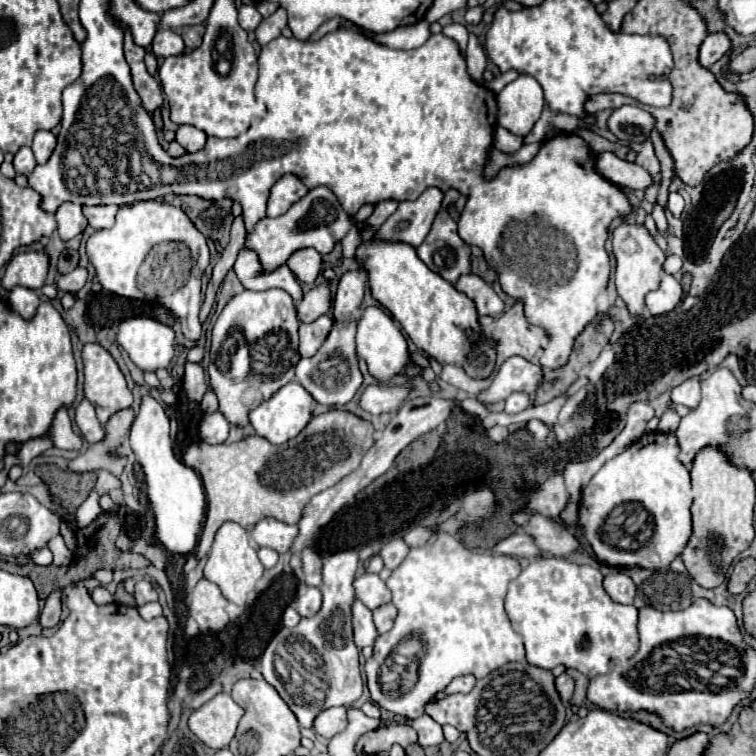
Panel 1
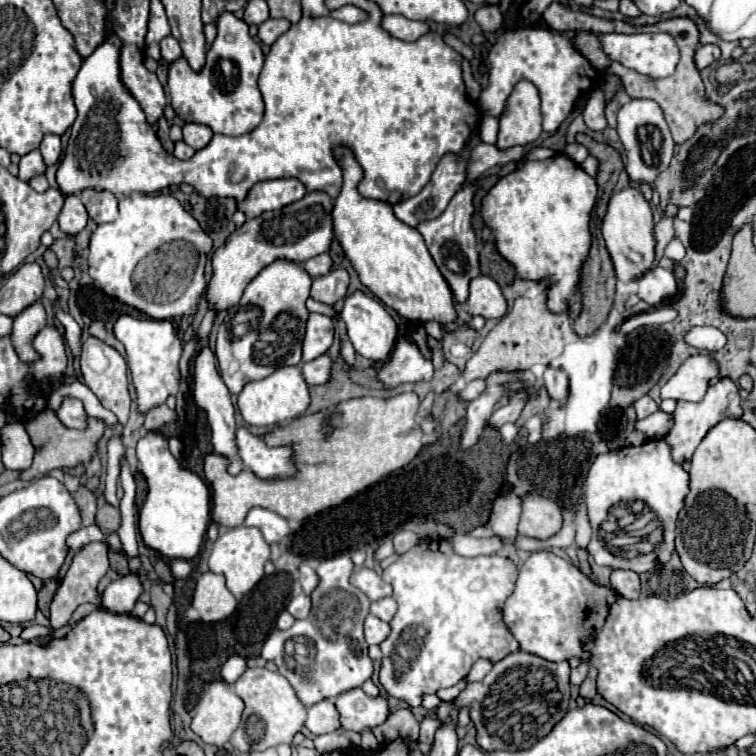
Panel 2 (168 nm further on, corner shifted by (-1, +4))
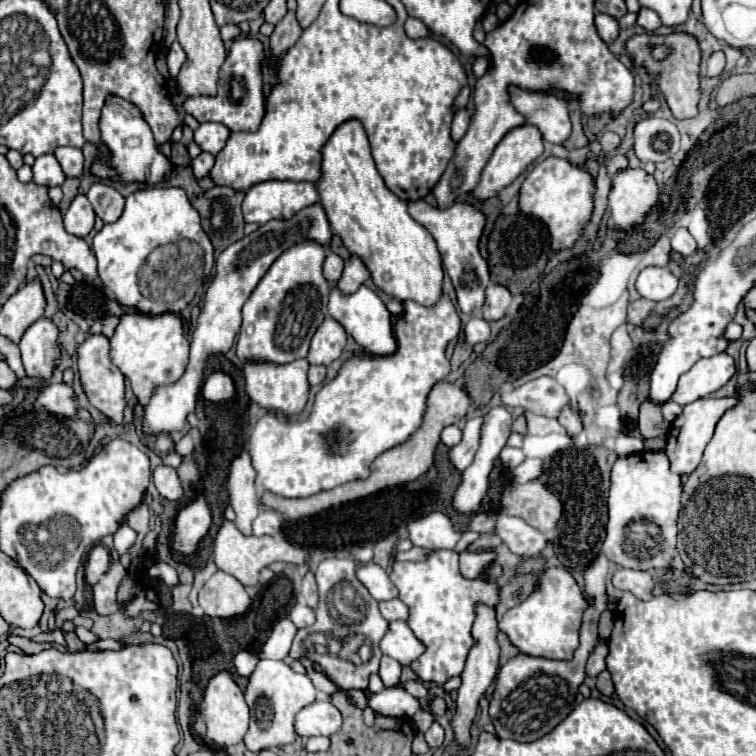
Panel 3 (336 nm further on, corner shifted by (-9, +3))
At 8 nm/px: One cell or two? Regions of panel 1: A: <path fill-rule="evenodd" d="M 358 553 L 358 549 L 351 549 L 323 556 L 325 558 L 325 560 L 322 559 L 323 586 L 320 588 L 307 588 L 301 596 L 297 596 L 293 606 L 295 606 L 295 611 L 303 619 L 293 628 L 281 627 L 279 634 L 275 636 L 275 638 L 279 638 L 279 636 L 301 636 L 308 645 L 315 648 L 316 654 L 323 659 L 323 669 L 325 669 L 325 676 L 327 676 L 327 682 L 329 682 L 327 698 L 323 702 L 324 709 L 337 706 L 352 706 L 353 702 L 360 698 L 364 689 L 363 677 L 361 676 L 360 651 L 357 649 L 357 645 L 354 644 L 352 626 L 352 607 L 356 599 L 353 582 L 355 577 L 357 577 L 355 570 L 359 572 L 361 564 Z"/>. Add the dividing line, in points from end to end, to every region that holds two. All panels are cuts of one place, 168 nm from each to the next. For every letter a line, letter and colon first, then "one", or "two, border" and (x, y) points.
A: two, border (320, 588), (320, 607), (313, 615), (303, 618)

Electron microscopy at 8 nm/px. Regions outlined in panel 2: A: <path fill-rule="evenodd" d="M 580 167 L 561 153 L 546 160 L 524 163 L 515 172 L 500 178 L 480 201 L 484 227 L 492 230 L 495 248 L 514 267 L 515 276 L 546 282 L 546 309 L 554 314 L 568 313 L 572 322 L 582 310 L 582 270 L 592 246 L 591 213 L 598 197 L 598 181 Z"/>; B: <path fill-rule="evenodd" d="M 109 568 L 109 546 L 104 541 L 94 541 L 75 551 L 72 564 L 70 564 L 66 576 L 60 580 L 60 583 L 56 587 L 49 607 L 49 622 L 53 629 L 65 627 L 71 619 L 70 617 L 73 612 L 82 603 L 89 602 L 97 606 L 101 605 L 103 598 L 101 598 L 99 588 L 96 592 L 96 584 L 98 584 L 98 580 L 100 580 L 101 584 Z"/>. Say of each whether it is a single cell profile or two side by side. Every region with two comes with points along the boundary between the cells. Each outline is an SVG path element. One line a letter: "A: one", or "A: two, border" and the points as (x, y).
A: one
B: one

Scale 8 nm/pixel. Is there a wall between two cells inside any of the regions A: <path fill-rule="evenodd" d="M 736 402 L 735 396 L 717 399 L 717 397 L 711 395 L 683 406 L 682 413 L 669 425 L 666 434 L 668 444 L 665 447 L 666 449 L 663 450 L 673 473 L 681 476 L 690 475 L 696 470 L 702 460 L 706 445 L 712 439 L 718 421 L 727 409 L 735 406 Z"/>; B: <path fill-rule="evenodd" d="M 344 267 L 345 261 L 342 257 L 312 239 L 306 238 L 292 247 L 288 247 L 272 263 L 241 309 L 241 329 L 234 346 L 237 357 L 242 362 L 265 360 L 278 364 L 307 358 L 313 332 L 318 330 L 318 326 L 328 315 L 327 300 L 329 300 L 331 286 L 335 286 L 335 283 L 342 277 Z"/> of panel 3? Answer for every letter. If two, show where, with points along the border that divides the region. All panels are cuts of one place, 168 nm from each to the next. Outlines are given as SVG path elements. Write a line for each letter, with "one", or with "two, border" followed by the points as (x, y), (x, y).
A: one
B: two, border (328, 249), (322, 264), (322, 274), (330, 286)

